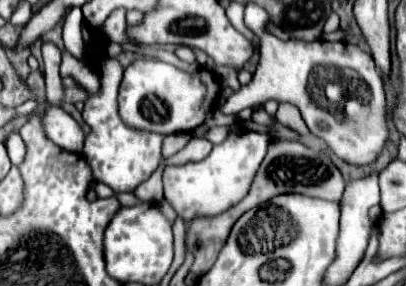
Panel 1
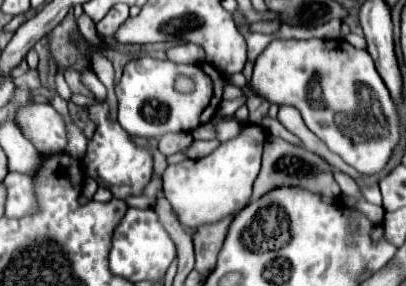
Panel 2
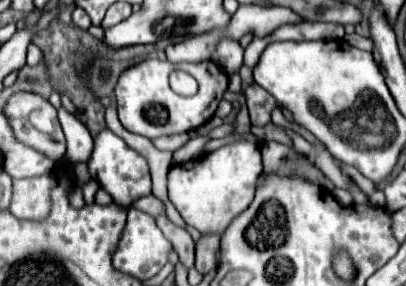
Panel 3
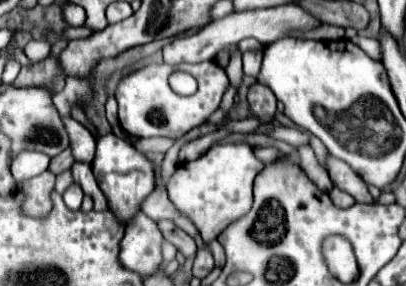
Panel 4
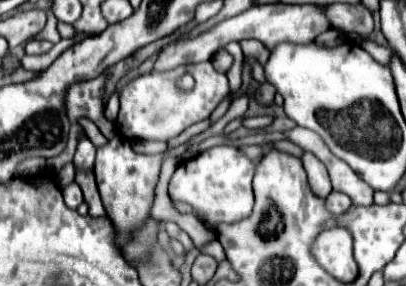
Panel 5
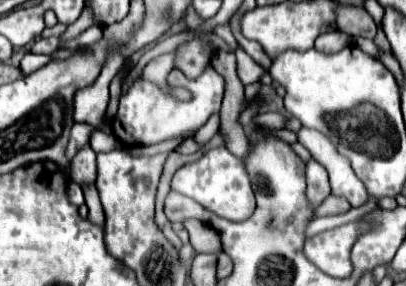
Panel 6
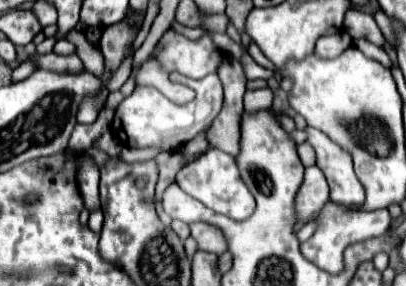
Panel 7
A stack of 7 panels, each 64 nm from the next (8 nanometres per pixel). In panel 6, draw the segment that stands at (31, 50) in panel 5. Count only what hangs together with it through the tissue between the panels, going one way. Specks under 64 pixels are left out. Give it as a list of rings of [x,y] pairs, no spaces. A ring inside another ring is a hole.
[[[50,36],[50,38],[40,38],[32,44],[32,52],[34,54],[54,54],[58,50],[60,38],[58,36]]]

